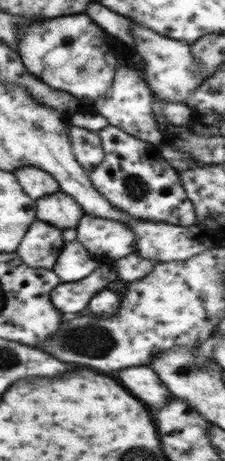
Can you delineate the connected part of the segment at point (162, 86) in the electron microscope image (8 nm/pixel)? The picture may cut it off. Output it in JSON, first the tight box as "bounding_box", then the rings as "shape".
{"bounding_box":[130,22,207,105],"shape":[[[134,22],[130,33],[135,38],[134,52],[140,55],[144,63],[143,78],[147,82],[151,92],[156,93],[162,100],[173,104],[174,102],[188,105],[188,100],[194,90],[198,90],[200,84],[207,80],[206,73],[200,71],[200,65],[192,57],[192,45],[184,41],[176,41],[162,36]]]}

